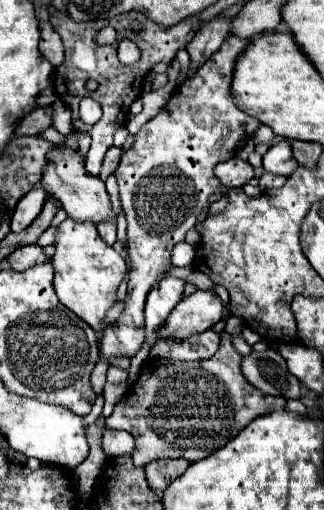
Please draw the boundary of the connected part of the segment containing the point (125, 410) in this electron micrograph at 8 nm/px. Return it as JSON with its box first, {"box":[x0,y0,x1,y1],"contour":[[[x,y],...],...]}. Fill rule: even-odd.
{"box":[106,331,286,467],"contour":[[[226,331],[220,333],[220,349],[210,359],[176,361],[152,357],[142,365],[142,373],[128,397],[116,403],[112,415],[106,419],[106,427],[124,429],[134,437],[136,447],[132,459],[136,467],[144,467],[154,459],[184,457],[188,461],[200,461],[234,439],[254,417],[286,407],[284,397],[256,391],[244,379],[240,363],[242,355],[234,349],[232,337]],[[204,373],[222,383],[226,391],[220,391],[216,383],[204,383]]]}

